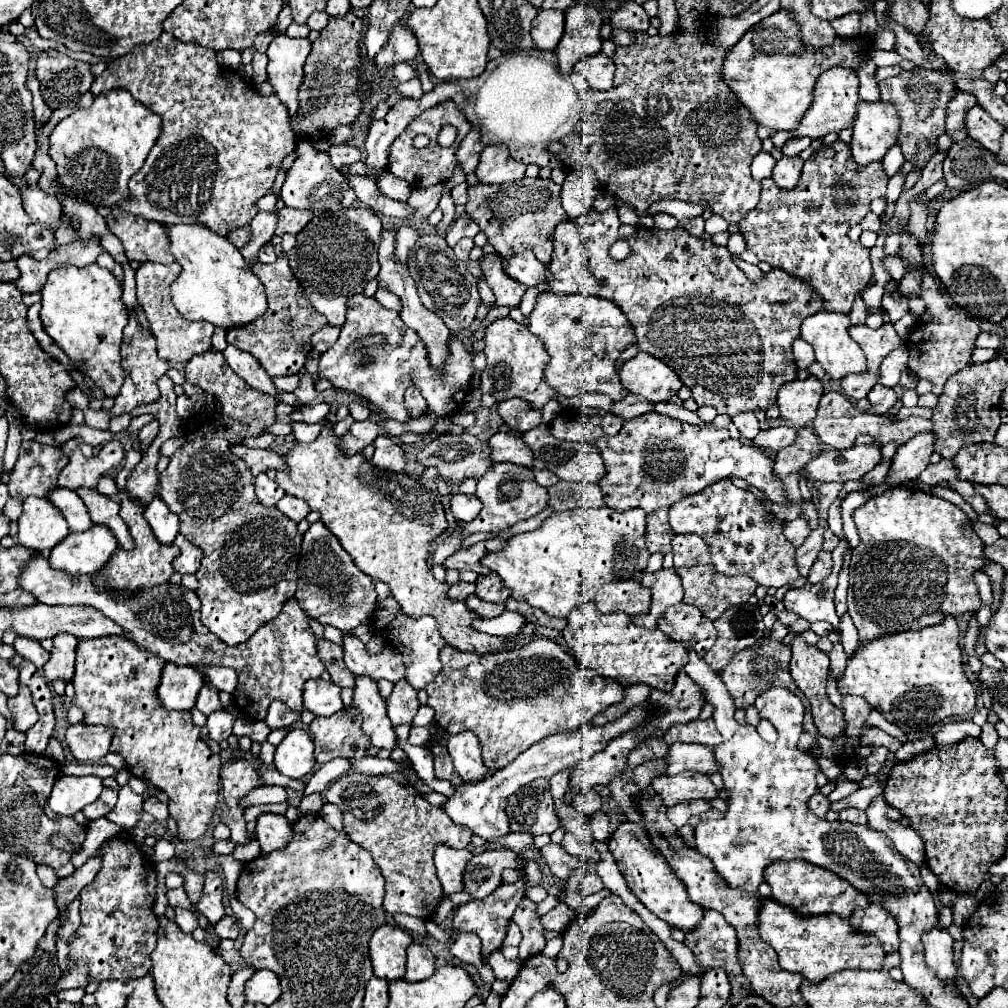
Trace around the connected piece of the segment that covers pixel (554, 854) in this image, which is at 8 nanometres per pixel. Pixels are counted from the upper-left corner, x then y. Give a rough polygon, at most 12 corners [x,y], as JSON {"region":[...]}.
{"region":[[548,843],[540,849],[556,877],[570,879],[572,871],[586,871],[586,861]]}

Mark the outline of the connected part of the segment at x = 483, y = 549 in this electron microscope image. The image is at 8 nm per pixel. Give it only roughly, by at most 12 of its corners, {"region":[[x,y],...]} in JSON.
{"region":[[504,539],[480,541],[444,561],[448,569],[470,569],[486,575],[482,557],[506,547]]}

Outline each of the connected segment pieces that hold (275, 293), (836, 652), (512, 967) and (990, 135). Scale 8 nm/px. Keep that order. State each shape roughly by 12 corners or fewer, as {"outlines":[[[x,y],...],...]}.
{"outlines":[[[286,257],[254,263],[268,313],[228,343],[272,375],[298,373],[328,325]],[[836,631],[828,635],[834,649],[828,653],[834,681],[846,669],[846,653]],[[500,951],[490,953],[486,963],[496,979],[512,981],[522,961],[508,961]],[[980,105],[966,113],[968,135],[990,153],[998,151],[1004,125]]]}

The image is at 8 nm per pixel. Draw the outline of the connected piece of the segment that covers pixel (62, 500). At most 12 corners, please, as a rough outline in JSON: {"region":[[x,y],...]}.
{"region":[[70,489],[48,497],[64,515],[72,533],[94,527],[86,505]]}

